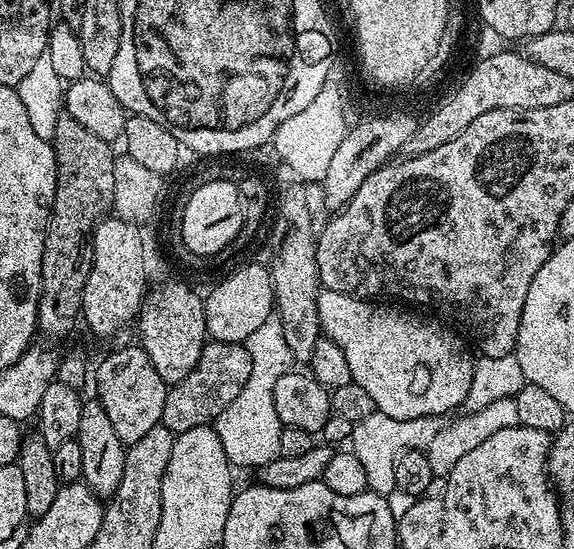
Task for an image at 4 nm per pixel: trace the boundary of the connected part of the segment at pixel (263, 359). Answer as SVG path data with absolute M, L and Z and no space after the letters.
M275 316L267 318L265 324L261 324L257 332L247 338L245 345L253 360L249 384L241 388L241 396L237 396L237 400L233 400L233 404L229 404L229 408L225 408L225 412L215 418L213 425L232 467L258 468L280 457L284 425L279 421L277 408L273 404L273 384L277 384L277 380L281 380L281 376L292 369L293 357L285 336L282 335L282 324Z

